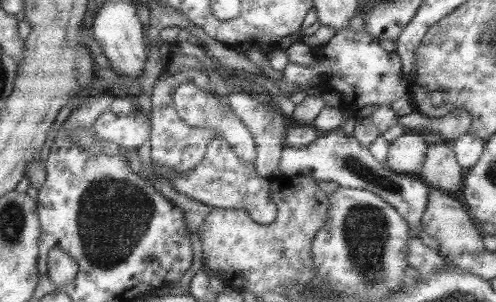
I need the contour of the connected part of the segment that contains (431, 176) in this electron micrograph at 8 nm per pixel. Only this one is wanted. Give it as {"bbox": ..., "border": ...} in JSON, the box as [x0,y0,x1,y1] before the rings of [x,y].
{"bbox":[418,142,466,193],"border":[[[447,142],[430,144],[418,172],[430,188],[451,193],[462,188],[466,170],[458,164],[452,145]]]}

